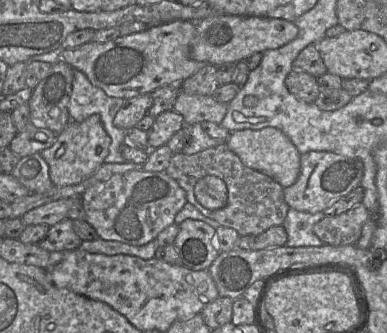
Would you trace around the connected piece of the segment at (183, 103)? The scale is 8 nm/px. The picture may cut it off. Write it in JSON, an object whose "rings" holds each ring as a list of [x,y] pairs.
{"rings":[[[180,90],[173,111],[182,115],[185,125],[203,121],[220,124],[227,113],[227,104],[216,101],[212,96],[189,94]]]}

